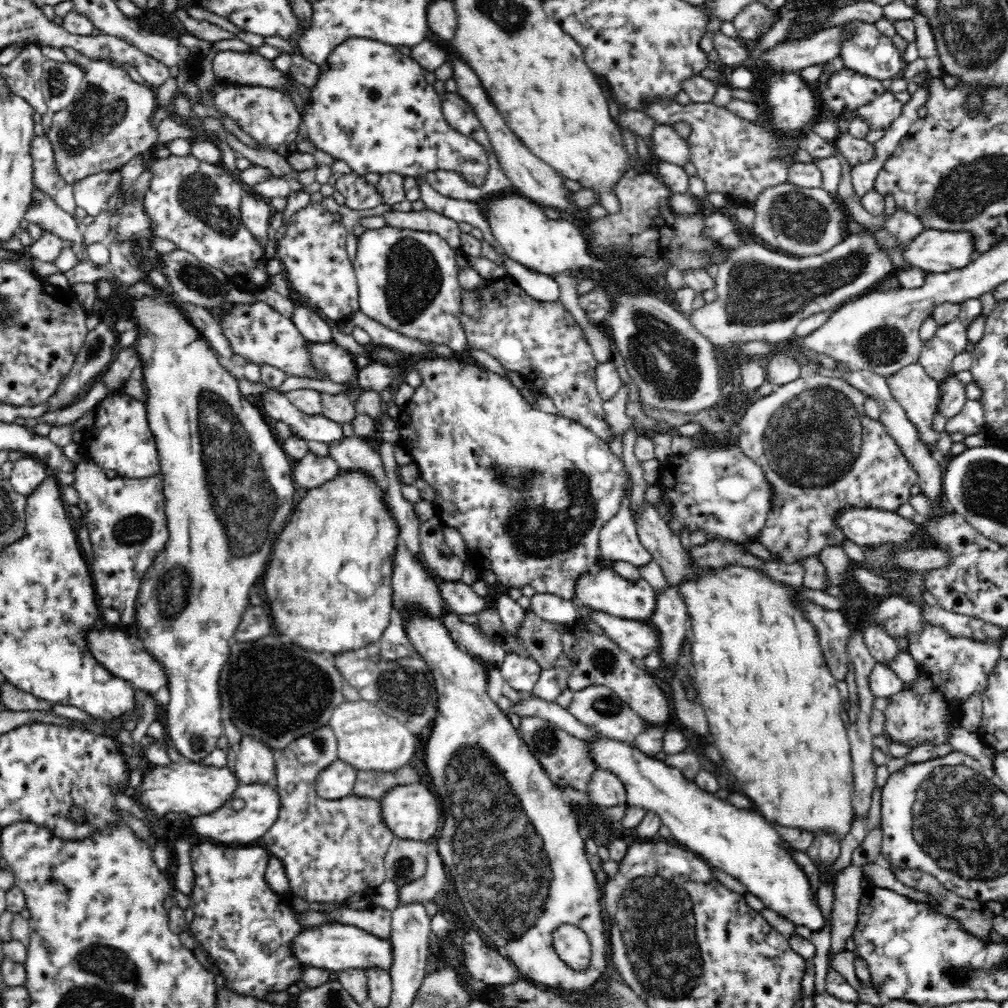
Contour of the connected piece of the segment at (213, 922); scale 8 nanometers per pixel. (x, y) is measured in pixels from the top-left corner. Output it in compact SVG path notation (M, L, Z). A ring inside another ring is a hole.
M212 843L212 878L195 878L192 893L189 894L191 906L188 911L190 916L188 931L209 954L211 960L216 964L220 975L224 977L226 985L228 985L232 991L264 1000L266 1000L266 994L287 990L289 986L298 982L298 980L300 980L300 970L303 968L299 962L296 962L295 958L292 958L288 945L296 934L299 933L299 930L304 928L297 923L295 911L286 901L286 898L272 892L272 890L268 888L268 885L264 883L264 872L266 872L265 868L269 858L270 854L262 846L252 844L249 846L228 846Z

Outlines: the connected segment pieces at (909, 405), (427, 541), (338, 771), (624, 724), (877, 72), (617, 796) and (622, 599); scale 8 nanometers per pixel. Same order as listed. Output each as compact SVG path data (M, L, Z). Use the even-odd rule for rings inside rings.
M919 362L898 370L894 376L886 378L886 382L908 419L918 427L922 439L932 445L932 454L938 454L936 442L939 435L929 426L941 396L941 384Z
M432 517L420 526L422 558L426 567L439 581L460 583L464 558L449 548L443 537L445 524L439 517Z
M336 760L318 774L315 788L317 795L322 799L351 798L354 782L356 782L356 770Z
M588 686L582 690L573 691L568 712L582 725L613 740L632 743L636 735L647 725L647 722L634 712L616 693L605 686Z
M846 22L844 27L848 34L840 56L845 68L879 81L896 78L905 68L906 62L900 58L892 38L880 33L874 23Z
M597 769L592 774L586 791L595 804L604 808L627 804L624 785L620 779L604 770Z
M604 566L601 569L594 569L593 572L580 578L579 584L576 585L576 597L594 609L642 623L652 620L654 610L656 610L656 600L658 600L655 590L647 580L640 578L636 581L630 581Z

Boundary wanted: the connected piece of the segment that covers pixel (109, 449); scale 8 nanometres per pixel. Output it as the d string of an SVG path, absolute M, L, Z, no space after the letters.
M124 394L120 397L106 397L94 410L94 423L84 431L86 436L79 445L81 458L94 457L96 462L115 476L126 478L160 476L159 454L148 424L145 404Z

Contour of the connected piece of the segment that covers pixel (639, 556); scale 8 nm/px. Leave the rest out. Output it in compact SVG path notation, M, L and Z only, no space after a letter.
M626 470L619 510L600 527L599 550L602 560L622 560L636 568L644 568L654 559L637 535L637 526L630 510L632 488L634 481Z

